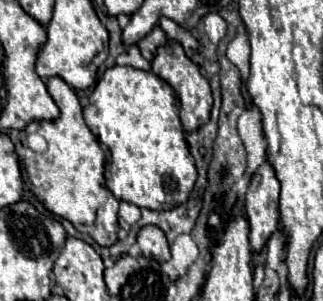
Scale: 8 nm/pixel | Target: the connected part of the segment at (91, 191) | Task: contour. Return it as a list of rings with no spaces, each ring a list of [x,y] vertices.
[[[60,76],[48,78],[46,84],[50,96],[60,108],[60,118],[56,118],[54,122],[30,122],[22,130],[24,134],[44,134],[48,142],[48,148],[42,154],[32,152],[26,142],[16,142],[16,154],[24,170],[26,186],[44,202],[50,212],[70,220],[76,230],[90,234],[100,246],[110,246],[118,240],[118,200],[104,184],[106,154],[84,122],[76,92]]]

